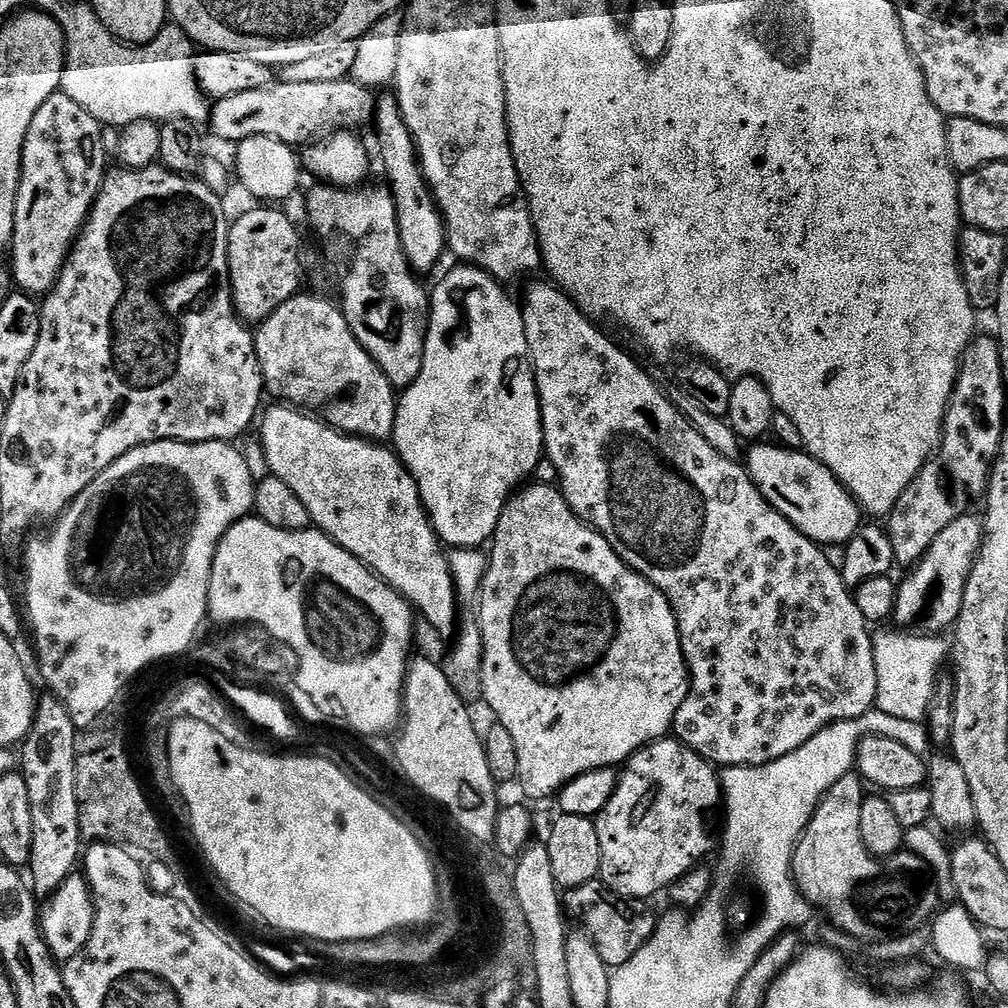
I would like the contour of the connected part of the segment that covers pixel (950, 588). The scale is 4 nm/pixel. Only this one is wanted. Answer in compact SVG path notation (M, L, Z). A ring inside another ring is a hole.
M972 514L959 516L942 534L934 538L930 550L921 558L919 564L903 581L899 581L896 590L895 627L905 632L917 634L944 634L956 623L962 610L962 594L966 594L966 582L970 570L980 553L984 541L984 525Z

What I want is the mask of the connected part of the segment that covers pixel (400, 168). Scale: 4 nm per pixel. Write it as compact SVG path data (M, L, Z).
M381 95L376 101L376 140L380 143L380 160L384 163L384 172L388 175L387 187L392 190L396 203L398 218L398 234L404 257L409 267L417 274L425 274L440 260L440 255L446 252L446 237L444 235L444 220L440 217L432 191L424 180L420 170L420 158L416 154L416 144L412 140L410 130L400 113L400 104L395 95Z

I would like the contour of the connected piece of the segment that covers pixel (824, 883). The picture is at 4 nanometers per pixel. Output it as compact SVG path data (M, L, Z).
M856 774L838 778L838 782L830 786L830 790L821 798L815 814L812 815L808 829L796 843L792 855L792 879L811 907L821 908L829 916L827 919L832 927L861 942L883 942L901 930L912 930L915 924L922 923L924 919L927 921L937 911L936 888L928 884L928 864L914 853L901 850L887 858L877 858L869 854L862 842L860 829L865 795L866 785Z

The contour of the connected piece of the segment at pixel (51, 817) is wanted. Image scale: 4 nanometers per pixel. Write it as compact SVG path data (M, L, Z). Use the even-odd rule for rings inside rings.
M44 694L44 697L36 700L32 729L22 741L24 753L19 753L18 768L30 794L32 819L32 853L26 872L33 893L40 898L47 898L56 892L58 886L62 886L62 882L66 882L66 878L77 871L82 860L79 800L75 782L77 735L78 729L72 721L72 715L66 706L62 706L58 697Z

